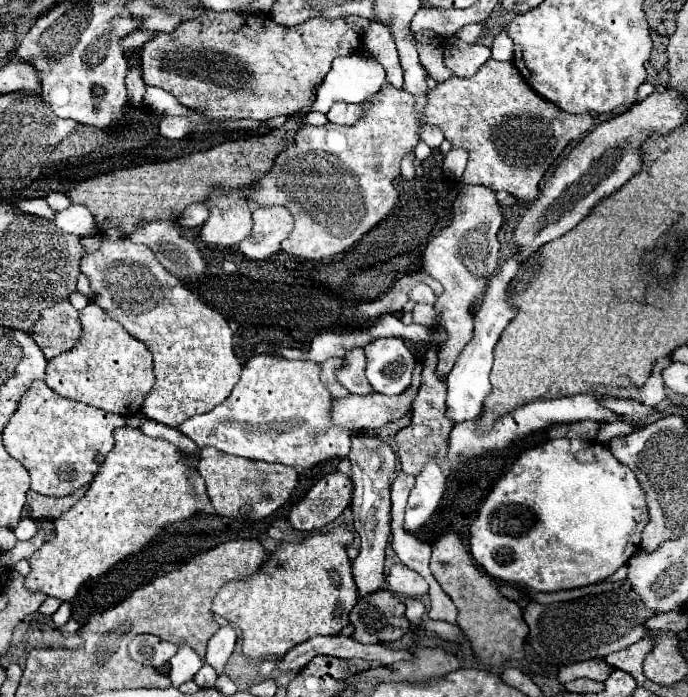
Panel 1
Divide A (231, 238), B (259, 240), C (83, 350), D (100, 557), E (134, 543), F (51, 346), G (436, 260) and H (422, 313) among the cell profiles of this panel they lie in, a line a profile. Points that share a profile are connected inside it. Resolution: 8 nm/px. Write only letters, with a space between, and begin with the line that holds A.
A
B
C
D E
F
G
H

